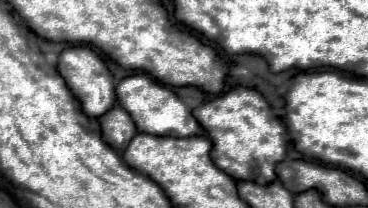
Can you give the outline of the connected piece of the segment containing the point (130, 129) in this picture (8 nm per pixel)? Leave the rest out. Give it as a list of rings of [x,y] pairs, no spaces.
[[[114,105],[114,109],[106,113],[106,117],[100,117],[100,125],[102,135],[106,137],[106,141],[110,141],[110,145],[114,145],[114,151],[118,155],[126,151],[128,143],[138,133],[130,113],[126,113],[126,109],[122,109],[120,105]]]

